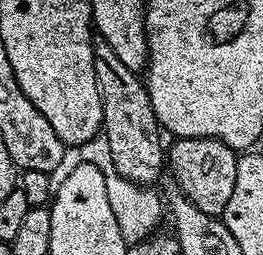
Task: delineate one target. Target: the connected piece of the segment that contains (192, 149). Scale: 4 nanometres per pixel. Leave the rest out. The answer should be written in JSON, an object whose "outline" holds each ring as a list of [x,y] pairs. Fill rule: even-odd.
{"outline":[[[210,136],[201,138],[179,138],[176,144],[166,149],[165,160],[169,172],[175,175],[178,191],[182,192],[201,214],[222,217],[225,206],[229,206],[229,197],[233,195],[233,186],[237,186],[236,149],[225,146],[223,140],[213,140]]]}

